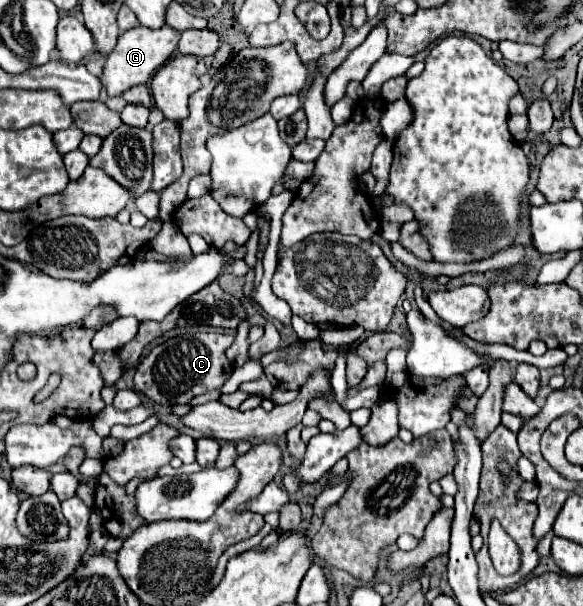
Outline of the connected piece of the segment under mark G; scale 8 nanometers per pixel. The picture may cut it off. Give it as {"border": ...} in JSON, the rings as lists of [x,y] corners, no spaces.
{"border":[[[138,25],[130,31],[124,31],[118,37],[114,51],[104,61],[104,71],[102,71],[100,81],[106,89],[106,95],[122,95],[126,89],[130,89],[134,85],[148,83],[148,79],[154,75],[154,71],[172,57],[172,53],[178,47],[178,39],[180,39],[180,33],[170,29],[168,25],[162,29],[148,29],[148,27]]]}

